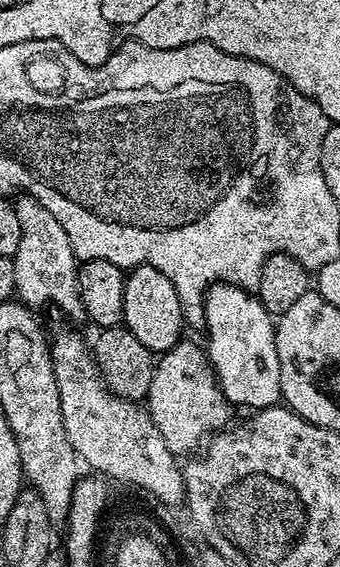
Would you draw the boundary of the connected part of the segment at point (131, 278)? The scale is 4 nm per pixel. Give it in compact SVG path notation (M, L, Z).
M137 265L126 273L124 287L124 311L122 312L124 327L148 347L155 355L167 353L172 346L183 340L184 318L182 315L182 300L172 287L172 279L164 275L164 271L156 271L151 265Z

